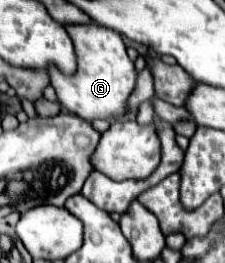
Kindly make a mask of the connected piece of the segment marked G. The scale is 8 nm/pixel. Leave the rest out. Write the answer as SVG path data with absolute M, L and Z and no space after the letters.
M97 23L89 25L65 25L77 57L77 71L73 75L61 73L55 65L49 65L51 85L57 91L59 103L73 111L75 115L93 121L93 119L113 119L125 113L125 101L135 89L137 73L133 61L127 57L125 43L115 31L101 27Z

